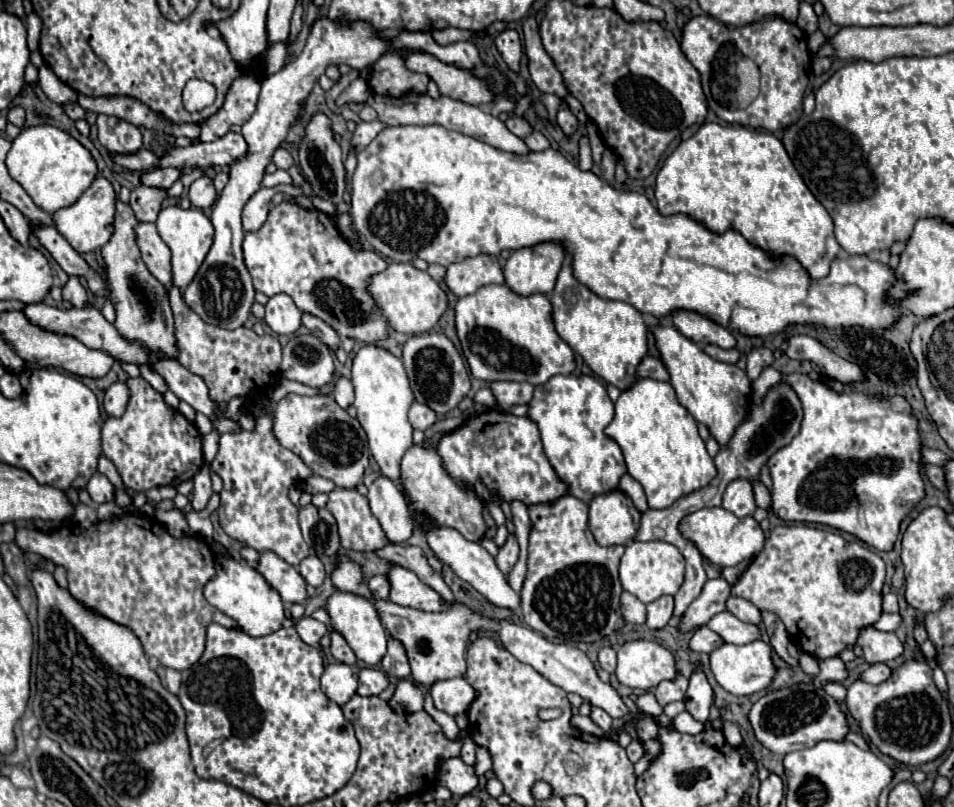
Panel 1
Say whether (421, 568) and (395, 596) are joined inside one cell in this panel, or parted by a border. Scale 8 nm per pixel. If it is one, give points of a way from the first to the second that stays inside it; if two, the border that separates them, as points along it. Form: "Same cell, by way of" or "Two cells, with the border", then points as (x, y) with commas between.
Two cells, with the border (391, 562), (397, 563), (415, 573), (422, 583), (434, 589), (444, 600), (444, 603), (447, 603), (449, 606)

